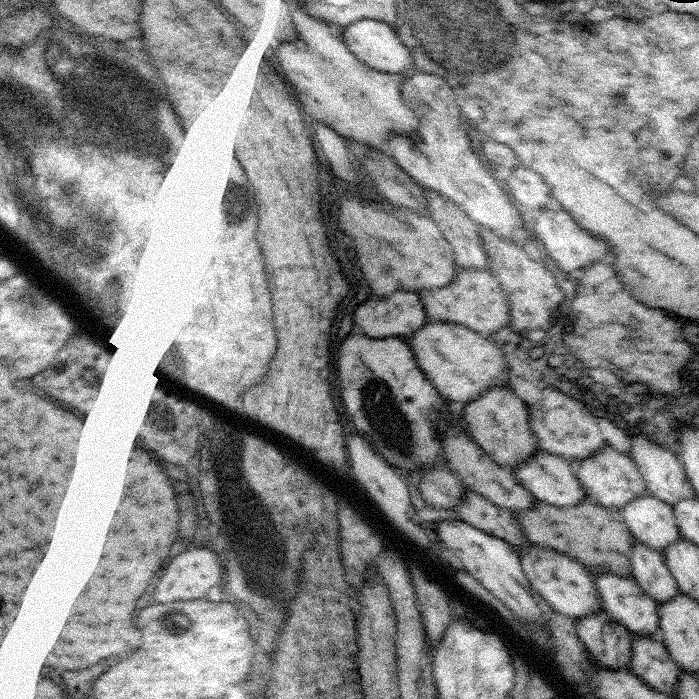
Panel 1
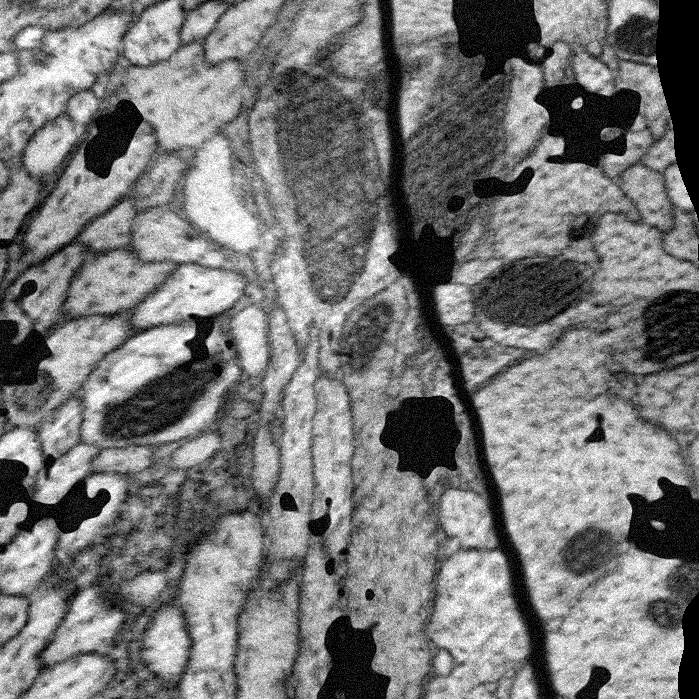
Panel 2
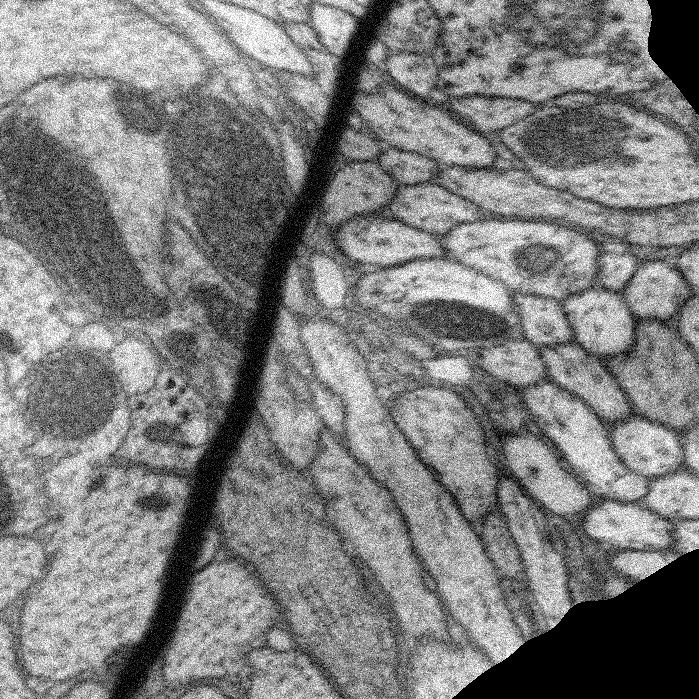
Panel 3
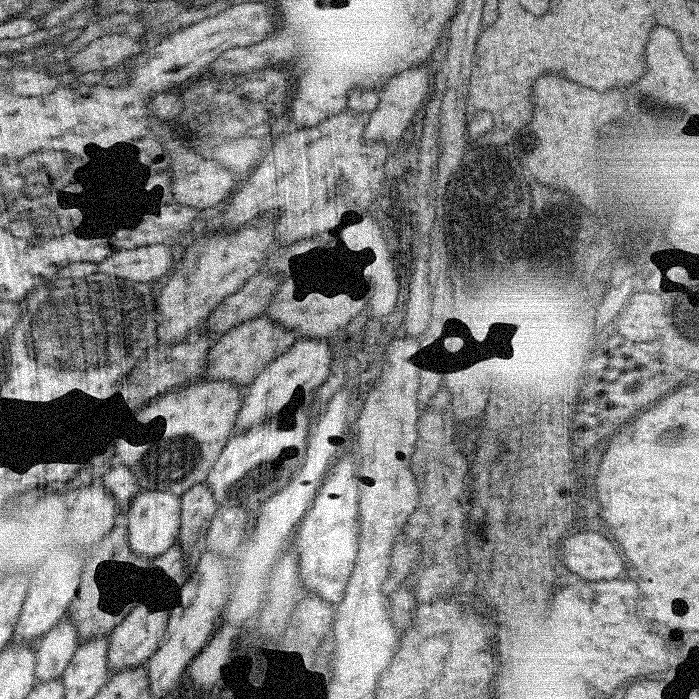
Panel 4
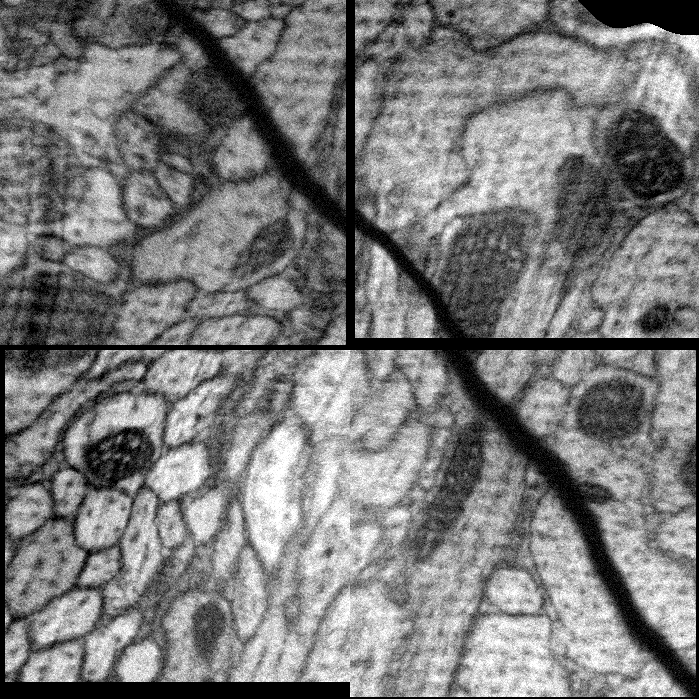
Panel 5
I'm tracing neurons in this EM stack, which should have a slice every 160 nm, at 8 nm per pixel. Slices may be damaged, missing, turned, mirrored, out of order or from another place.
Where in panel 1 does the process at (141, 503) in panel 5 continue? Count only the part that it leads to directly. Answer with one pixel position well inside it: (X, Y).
(497, 421)

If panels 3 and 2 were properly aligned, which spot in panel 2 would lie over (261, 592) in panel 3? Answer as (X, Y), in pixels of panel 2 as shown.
(431, 610)

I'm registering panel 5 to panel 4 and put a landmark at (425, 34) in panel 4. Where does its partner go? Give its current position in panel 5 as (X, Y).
(333, 93)

